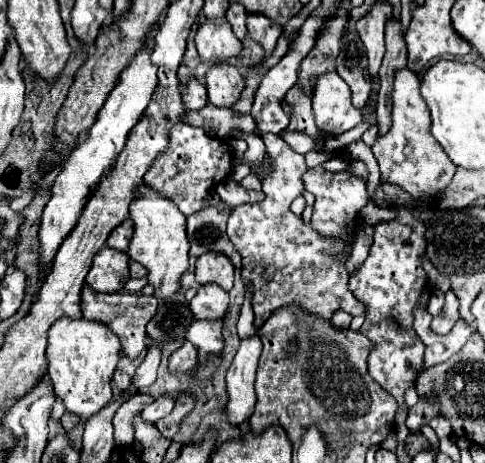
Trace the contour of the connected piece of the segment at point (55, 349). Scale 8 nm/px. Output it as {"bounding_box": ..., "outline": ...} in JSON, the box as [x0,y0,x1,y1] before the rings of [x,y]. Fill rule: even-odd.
{"bounding_box":[47,320,119,420],"outline":[[[57,320],[51,326],[49,346],[47,346],[47,374],[53,382],[57,398],[65,404],[69,414],[81,420],[97,416],[111,400],[111,376],[119,360],[119,340],[103,324],[81,320]]]}

